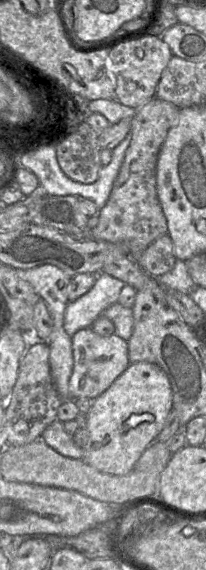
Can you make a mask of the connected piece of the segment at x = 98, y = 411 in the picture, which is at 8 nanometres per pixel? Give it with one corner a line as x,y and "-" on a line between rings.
140,361
130,363
113,384
95,400
88,413
88,443
82,461
100,472
123,476
134,468
145,449
156,440
172,409
172,389
166,373
158,365

